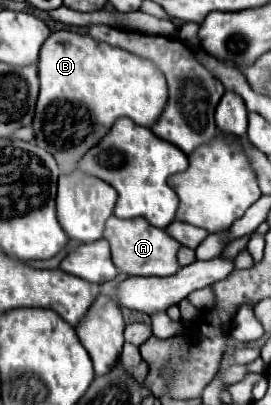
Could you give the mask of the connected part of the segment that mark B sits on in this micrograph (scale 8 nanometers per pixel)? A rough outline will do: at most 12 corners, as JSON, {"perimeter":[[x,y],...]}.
{"perimeter":[[74,31],[38,57],[36,143],[68,173],[118,117],[148,127],[168,85]]}

